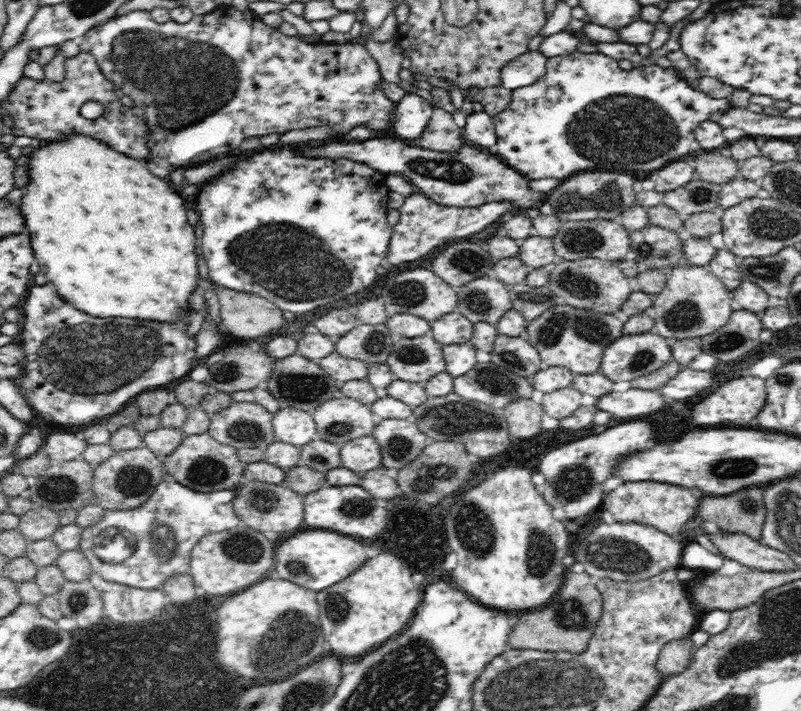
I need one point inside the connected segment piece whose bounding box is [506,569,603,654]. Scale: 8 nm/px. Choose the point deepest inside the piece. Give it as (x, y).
(567, 623)

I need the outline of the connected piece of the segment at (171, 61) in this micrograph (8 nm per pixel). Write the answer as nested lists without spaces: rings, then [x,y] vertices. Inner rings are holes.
[[[226,5],[218,7],[217,10],[211,11],[209,14],[195,15],[192,21],[185,23],[170,19],[160,24],[151,18],[151,12],[131,11],[95,26],[79,41],[81,51],[94,56],[100,71],[114,85],[114,89],[122,90],[126,96],[132,98],[136,107],[140,107],[146,112],[143,118],[146,119],[149,132],[151,132],[147,144],[151,153],[147,162],[156,160],[171,168],[185,168],[196,165],[203,160],[210,161],[210,158],[218,156],[218,152],[230,154],[233,151],[238,151],[240,144],[250,136],[262,137],[266,134],[274,134],[274,132],[287,132],[298,130],[298,128],[310,128],[310,126],[330,126],[334,132],[332,136],[347,136],[347,133],[356,126],[368,126],[370,130],[384,130],[390,124],[396,106],[394,102],[388,100],[380,89],[383,76],[380,74],[376,61],[365,50],[365,47],[356,44],[323,41],[310,43],[303,40],[301,35],[284,36],[280,30],[268,26],[252,10],[247,9],[242,12],[233,5]]]

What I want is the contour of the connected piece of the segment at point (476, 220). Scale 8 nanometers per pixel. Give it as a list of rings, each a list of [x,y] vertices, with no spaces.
[[[416,192],[404,198],[404,203],[398,211],[400,218],[397,224],[392,226],[392,236],[390,236],[386,256],[391,266],[420,260],[420,258],[428,256],[432,250],[435,251],[436,246],[441,247],[442,244],[452,242],[456,238],[465,239],[472,234],[478,234],[486,226],[496,222],[505,212],[516,211],[516,206],[509,200],[496,200],[496,202],[486,202],[480,206],[458,208],[438,204],[430,197]]]

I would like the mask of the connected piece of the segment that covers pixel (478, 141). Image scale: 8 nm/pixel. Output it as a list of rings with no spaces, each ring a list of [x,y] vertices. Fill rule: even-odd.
[[[473,111],[469,114],[462,131],[465,142],[478,148],[490,151],[496,144],[494,121],[486,112]]]

